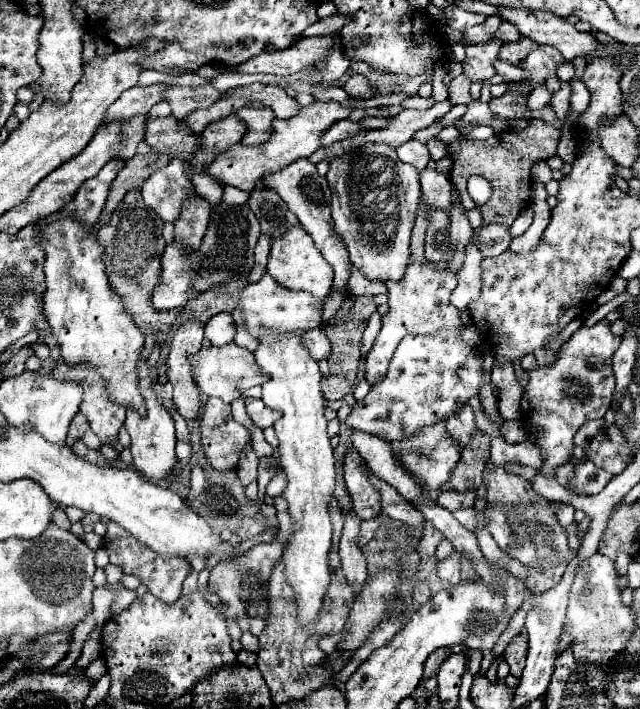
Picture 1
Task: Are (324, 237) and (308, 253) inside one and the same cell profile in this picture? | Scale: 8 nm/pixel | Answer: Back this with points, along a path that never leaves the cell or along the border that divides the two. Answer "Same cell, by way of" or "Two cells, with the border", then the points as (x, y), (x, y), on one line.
Two cells, with the border (299, 225), (304, 227), (304, 230), (314, 240), (316, 248), (320, 250), (322, 256), (332, 265), (332, 289)

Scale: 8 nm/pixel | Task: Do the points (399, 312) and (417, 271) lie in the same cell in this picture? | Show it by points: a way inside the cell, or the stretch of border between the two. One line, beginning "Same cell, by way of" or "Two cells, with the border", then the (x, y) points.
Same cell, by way of (407, 291)

